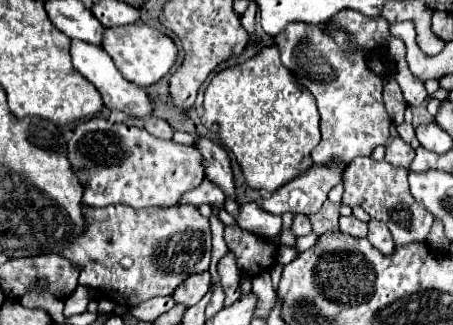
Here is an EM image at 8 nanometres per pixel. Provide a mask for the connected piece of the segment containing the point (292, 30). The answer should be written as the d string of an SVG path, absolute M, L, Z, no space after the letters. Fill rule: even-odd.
M290 23L282 35L274 37L274 43L280 47L280 59L282 63L298 77L298 81L316 97L318 111L320 111L320 131L322 139L320 145L312 151L314 163L328 163L330 159L342 161L346 167L350 161L358 156L370 157L372 151L378 145L386 145L390 141L390 117L382 103L382 77L374 75L364 61L364 55L358 51L358 47L350 47L348 53L334 47L332 39L316 25L306 23Z

